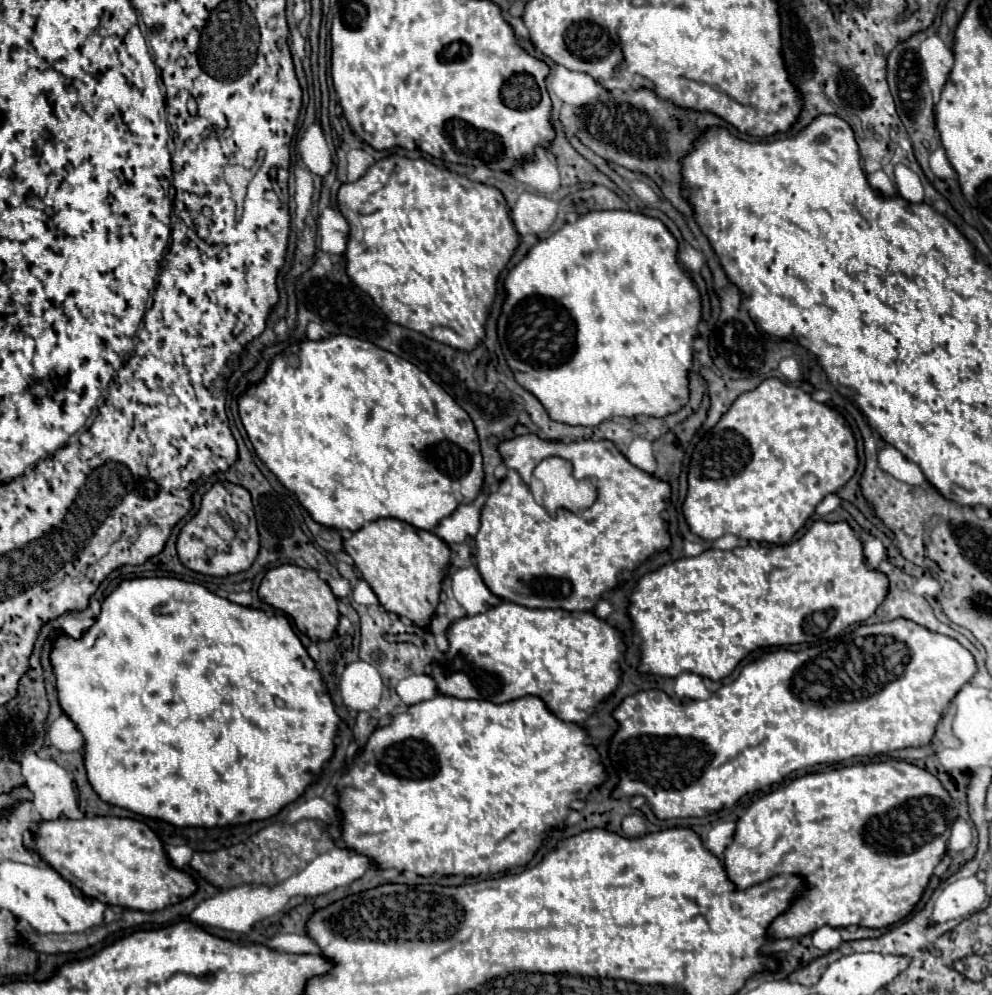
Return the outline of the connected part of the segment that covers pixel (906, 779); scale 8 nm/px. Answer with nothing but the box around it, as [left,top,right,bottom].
[724,761,952,939]

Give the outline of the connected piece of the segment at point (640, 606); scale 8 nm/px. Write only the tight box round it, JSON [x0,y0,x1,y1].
[628,521,888,681]

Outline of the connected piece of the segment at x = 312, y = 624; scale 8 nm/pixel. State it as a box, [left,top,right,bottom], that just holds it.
[258,565,340,639]

